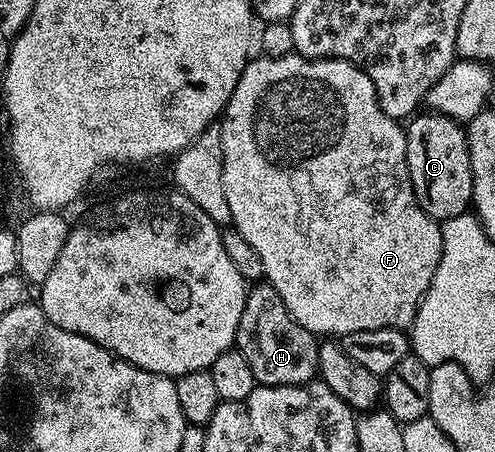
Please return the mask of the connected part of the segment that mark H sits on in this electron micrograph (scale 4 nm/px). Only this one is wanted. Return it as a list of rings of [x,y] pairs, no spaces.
[[[268,281],[258,282],[248,288],[243,305],[243,317],[239,317],[239,329],[235,340],[236,350],[247,357],[251,373],[263,387],[300,387],[318,378],[318,336],[313,335],[283,305],[283,297]]]

